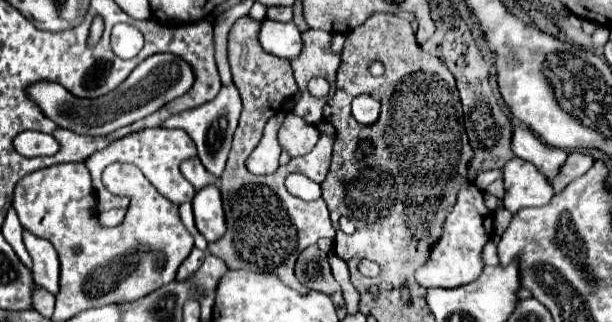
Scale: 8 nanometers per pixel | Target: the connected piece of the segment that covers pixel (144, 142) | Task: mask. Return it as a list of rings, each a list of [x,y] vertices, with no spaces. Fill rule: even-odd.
[[[156,127],[156,129],[142,129],[142,131],[136,131],[124,139],[118,139],[114,143],[110,143],[106,149],[94,153],[92,157],[86,159],[86,167],[92,175],[92,183],[94,183],[94,189],[96,189],[96,195],[98,195],[98,211],[108,211],[108,209],[116,209],[116,207],[128,207],[128,197],[118,197],[118,195],[112,195],[110,191],[106,191],[106,187],[102,185],[102,171],[106,165],[110,163],[132,163],[136,165],[144,177],[166,197],[170,199],[172,203],[176,205],[182,205],[184,201],[192,201],[194,199],[194,187],[182,177],[180,173],[180,163],[186,161],[186,159],[192,159],[196,157],[196,145],[194,141],[188,137],[188,133],[184,129],[162,129],[162,127]]]

